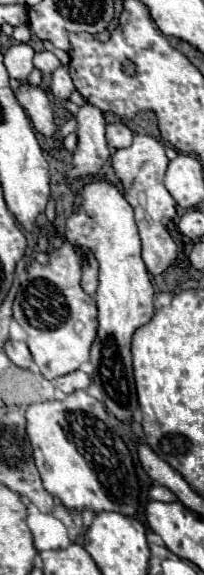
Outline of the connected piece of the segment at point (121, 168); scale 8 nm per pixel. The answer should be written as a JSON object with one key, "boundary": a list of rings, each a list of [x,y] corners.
{"boundary":[[[135,135],[131,147],[117,149],[111,161],[113,161],[117,177],[121,179],[125,187],[125,195],[135,207],[135,221],[139,227],[141,243],[143,243],[143,261],[147,265],[147,271],[153,275],[163,273],[179,257],[179,249],[175,241],[171,239],[171,235],[167,233],[167,223],[171,217],[175,217],[177,203],[171,199],[169,191],[163,185],[163,177],[169,163],[165,155],[165,147],[161,141],[153,139],[151,135]]]}

